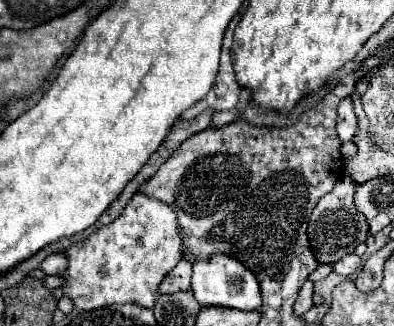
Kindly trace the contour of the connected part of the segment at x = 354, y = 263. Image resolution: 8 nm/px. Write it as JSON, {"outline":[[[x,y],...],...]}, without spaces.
{"outline":[[[351,253],[351,255],[345,255],[345,257],[341,257],[333,267],[335,267],[335,273],[337,275],[343,275],[343,277],[351,277],[353,273],[357,273],[359,269],[361,269],[361,265],[363,265],[363,261],[361,261],[361,257],[357,255],[357,253]]]}

